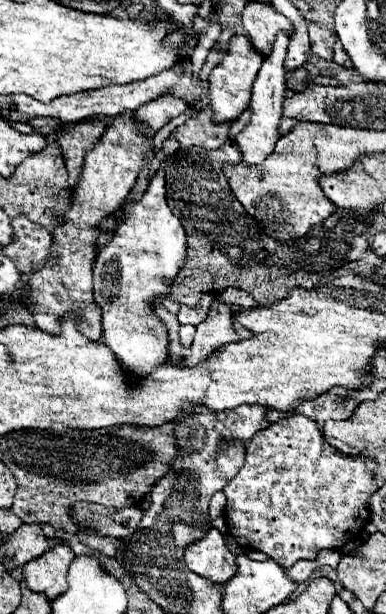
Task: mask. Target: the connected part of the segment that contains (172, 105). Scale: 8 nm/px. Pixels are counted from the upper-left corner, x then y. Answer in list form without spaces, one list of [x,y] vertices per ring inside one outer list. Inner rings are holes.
[[[163,95],[155,101],[149,101],[145,105],[141,105],[135,115],[139,121],[147,123],[153,133],[157,133],[163,125],[167,125],[173,117],[179,117],[187,111],[189,103],[185,99],[179,99],[179,97],[173,97],[173,95]]]

